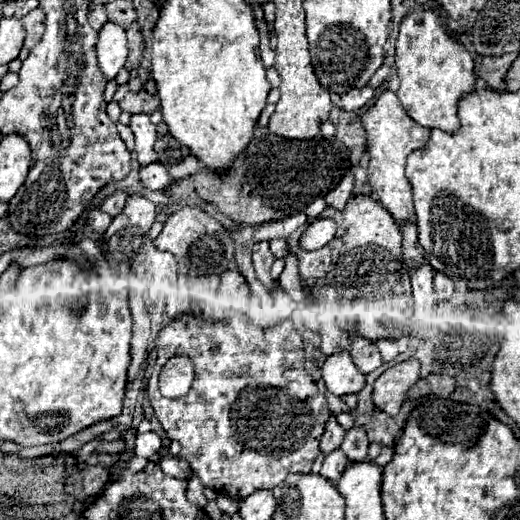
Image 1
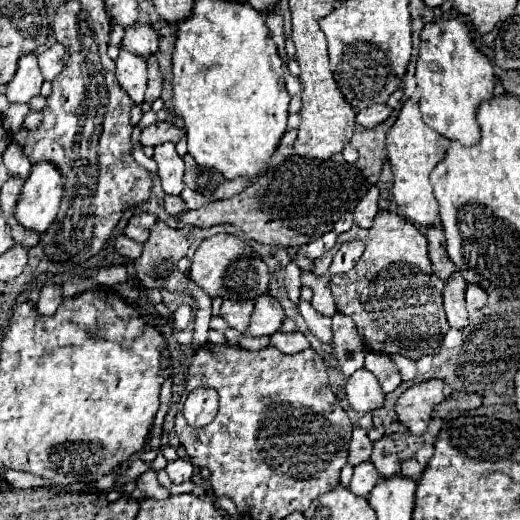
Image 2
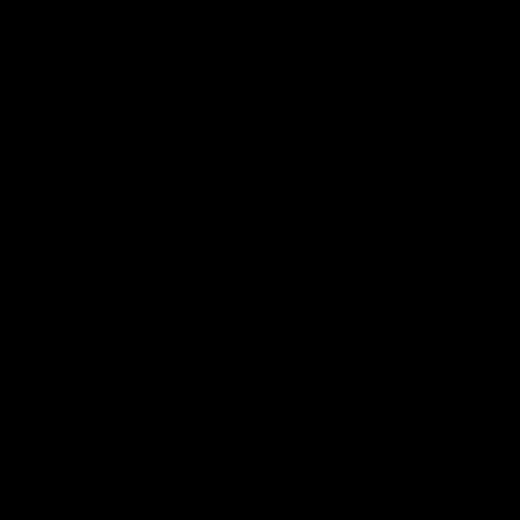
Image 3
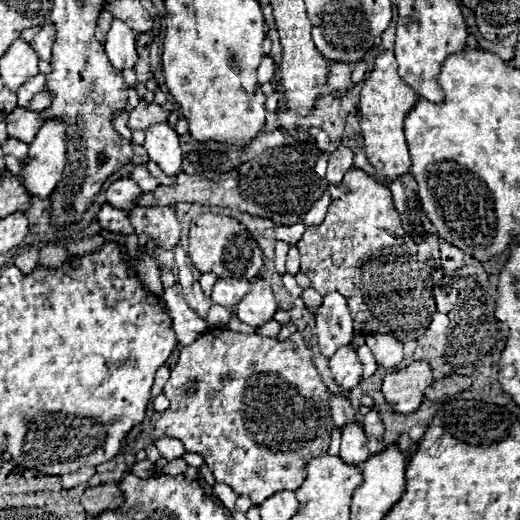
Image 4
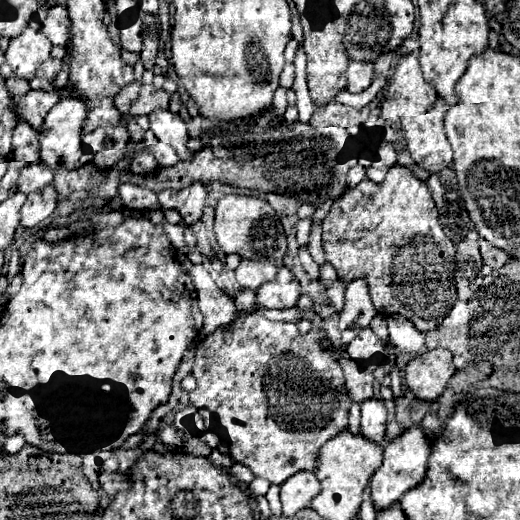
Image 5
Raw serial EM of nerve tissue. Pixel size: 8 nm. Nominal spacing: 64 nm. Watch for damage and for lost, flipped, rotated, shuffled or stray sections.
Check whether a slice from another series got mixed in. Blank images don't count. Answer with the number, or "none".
none

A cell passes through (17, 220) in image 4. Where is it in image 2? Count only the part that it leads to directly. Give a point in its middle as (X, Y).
(7, 266)

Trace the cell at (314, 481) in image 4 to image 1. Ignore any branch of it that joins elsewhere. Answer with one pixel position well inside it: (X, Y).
(309, 509)

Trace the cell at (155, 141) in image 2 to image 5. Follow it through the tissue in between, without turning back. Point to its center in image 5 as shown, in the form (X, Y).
(150, 98)

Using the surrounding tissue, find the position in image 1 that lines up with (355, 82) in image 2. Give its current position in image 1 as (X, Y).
(332, 60)

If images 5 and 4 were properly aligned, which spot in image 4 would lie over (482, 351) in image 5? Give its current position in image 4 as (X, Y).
(458, 363)

